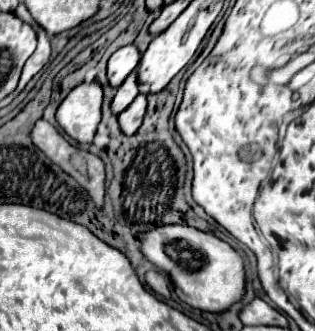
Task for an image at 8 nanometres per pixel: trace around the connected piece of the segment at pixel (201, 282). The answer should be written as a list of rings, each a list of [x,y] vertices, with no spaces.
[[[162,225],[162,227],[156,227],[156,229],[146,231],[142,235],[140,251],[152,265],[156,265],[158,269],[162,269],[164,273],[170,275],[176,295],[184,303],[188,303],[190,307],[210,311],[210,313],[220,313],[220,311],[226,311],[232,303],[236,303],[244,295],[244,263],[242,263],[242,255],[238,251],[234,251],[228,243],[214,237],[212,233],[198,231],[198,229],[190,227],[190,225]]]

